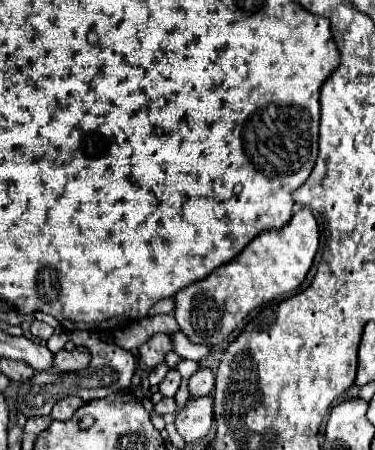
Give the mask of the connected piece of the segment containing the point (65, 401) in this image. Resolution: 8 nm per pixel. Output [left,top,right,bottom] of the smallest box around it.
[51,396,85,422]

